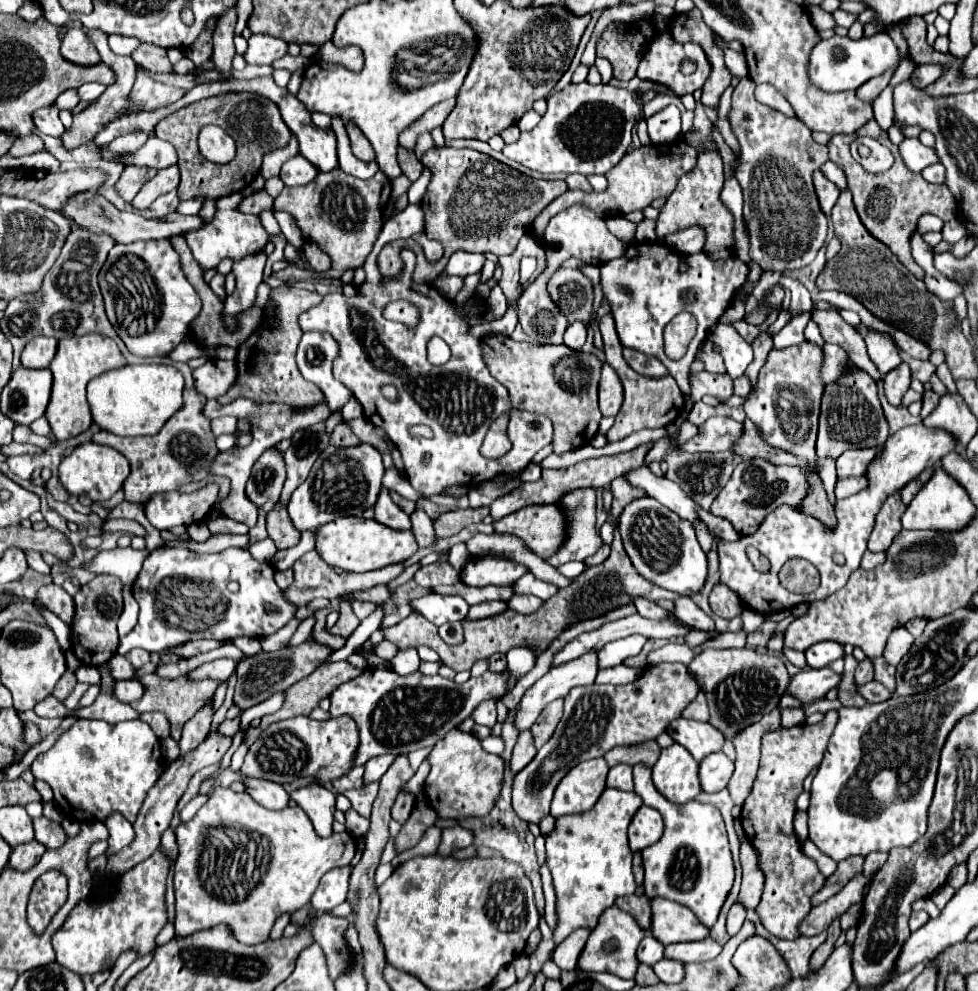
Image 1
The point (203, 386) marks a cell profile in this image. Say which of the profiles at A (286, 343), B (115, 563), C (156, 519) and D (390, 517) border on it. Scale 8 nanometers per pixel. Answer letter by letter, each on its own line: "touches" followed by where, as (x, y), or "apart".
A: touches (235, 379)
B: apart
C: apart
D: apart

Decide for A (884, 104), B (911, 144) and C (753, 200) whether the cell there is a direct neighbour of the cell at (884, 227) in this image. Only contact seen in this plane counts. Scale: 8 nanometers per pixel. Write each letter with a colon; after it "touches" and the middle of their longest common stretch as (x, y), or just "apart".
A: touches (879, 125)
B: touches (905, 163)
C: touches (828, 151)

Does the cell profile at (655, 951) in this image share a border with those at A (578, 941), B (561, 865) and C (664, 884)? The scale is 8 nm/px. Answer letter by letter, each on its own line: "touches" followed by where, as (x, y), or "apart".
A: apart
B: apart
C: apart

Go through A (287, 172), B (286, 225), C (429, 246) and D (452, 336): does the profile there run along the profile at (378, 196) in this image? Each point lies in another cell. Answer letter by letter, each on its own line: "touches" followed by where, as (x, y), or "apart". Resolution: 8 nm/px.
A: touches (302, 185)
B: touches (295, 221)
C: apart
D: touches (373, 244)

